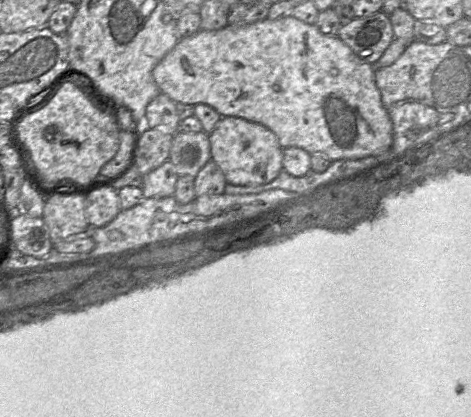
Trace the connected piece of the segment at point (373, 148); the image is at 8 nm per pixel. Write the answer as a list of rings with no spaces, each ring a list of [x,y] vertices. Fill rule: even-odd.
[[[287,16],[280,19],[265,18],[243,26],[227,25],[218,30],[200,29],[191,36],[179,39],[174,48],[155,66],[152,75],[160,92],[170,97],[175,103],[209,105],[222,117],[240,117],[267,127],[277,136],[282,148],[299,147],[310,155],[323,154],[334,161],[378,155],[387,151],[392,144],[392,121],[383,106],[380,91],[375,83],[375,69],[374,65],[361,61],[337,35],[326,36],[319,31],[315,24],[307,24],[293,16]]]

